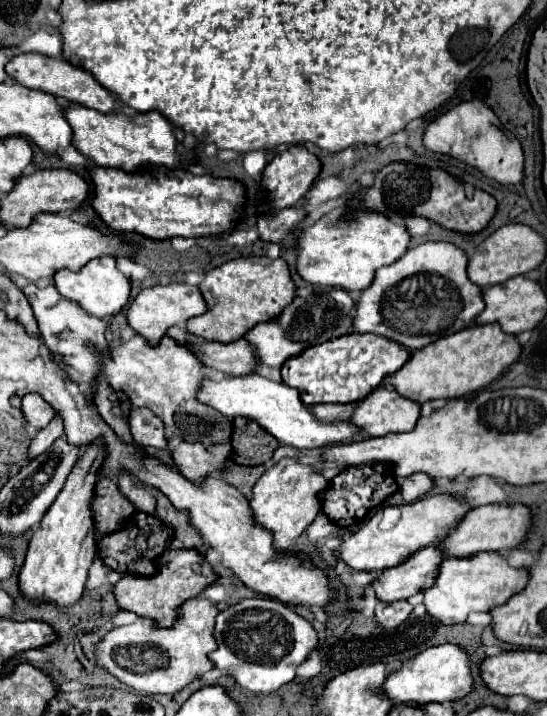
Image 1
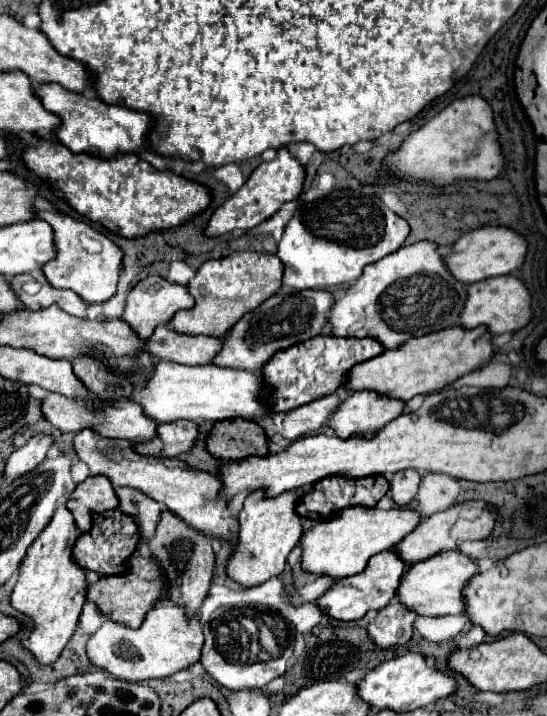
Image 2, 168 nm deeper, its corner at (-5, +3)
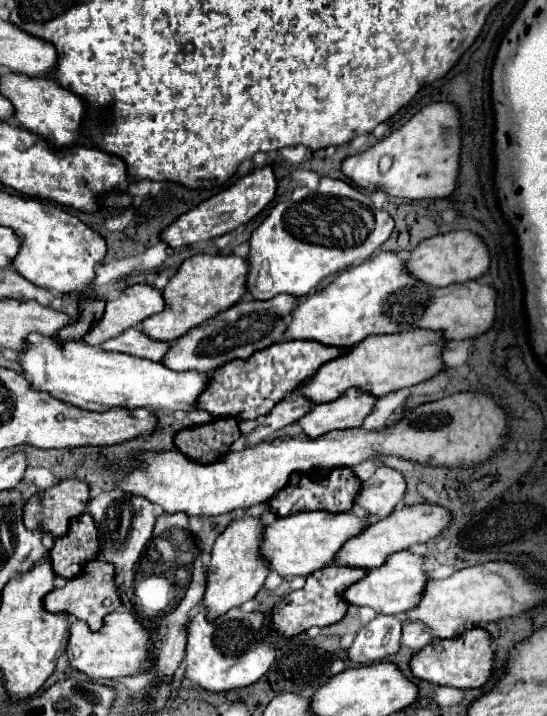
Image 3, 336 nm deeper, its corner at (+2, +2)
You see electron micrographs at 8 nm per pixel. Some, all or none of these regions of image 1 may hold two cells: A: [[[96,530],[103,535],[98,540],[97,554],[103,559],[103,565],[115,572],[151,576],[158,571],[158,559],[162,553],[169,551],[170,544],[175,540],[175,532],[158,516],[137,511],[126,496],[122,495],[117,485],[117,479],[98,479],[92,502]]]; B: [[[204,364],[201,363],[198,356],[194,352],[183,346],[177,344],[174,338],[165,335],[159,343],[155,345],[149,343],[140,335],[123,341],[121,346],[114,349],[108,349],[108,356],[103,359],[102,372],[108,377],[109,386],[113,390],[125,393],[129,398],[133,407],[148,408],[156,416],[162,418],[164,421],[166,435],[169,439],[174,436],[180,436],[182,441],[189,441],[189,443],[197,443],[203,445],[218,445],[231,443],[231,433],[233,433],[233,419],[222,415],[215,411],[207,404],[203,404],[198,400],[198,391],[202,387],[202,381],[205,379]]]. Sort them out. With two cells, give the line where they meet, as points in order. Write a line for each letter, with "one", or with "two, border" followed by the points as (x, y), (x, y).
A: two, border (137, 511), (116, 531), (103, 535)
B: one

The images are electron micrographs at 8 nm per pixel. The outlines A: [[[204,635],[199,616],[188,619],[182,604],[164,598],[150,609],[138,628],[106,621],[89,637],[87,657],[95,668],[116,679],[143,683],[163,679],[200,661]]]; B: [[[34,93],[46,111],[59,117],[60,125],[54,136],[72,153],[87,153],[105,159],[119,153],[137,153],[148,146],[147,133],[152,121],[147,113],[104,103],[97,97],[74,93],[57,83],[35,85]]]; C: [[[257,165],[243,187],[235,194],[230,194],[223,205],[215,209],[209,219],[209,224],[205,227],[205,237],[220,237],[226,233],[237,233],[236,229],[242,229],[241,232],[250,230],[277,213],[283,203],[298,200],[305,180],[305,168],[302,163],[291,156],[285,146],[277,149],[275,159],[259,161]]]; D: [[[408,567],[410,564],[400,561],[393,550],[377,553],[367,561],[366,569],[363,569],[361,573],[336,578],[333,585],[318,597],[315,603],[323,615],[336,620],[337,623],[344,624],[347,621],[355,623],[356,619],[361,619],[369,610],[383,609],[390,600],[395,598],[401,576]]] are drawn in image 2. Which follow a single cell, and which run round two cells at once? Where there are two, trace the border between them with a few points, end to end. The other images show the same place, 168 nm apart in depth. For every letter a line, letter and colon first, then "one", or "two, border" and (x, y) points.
A: one
B: one
C: one
D: one

